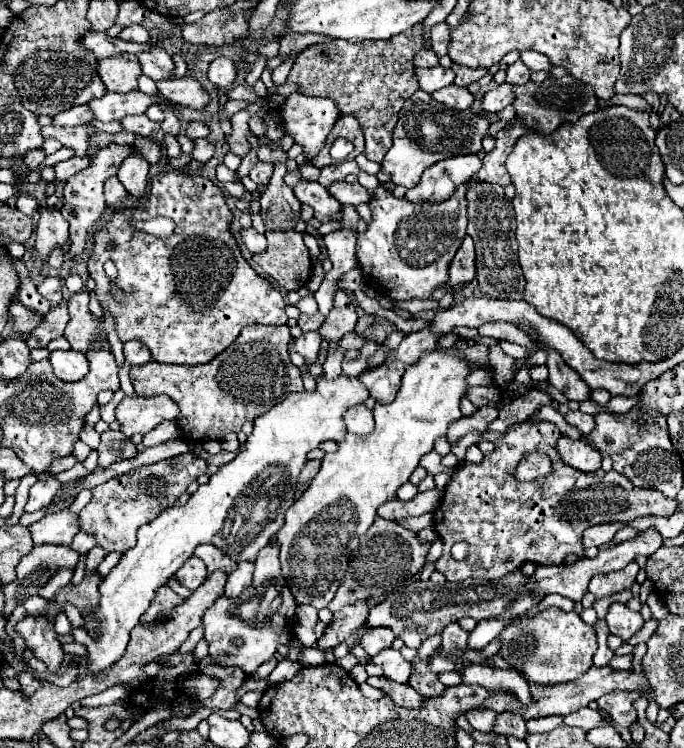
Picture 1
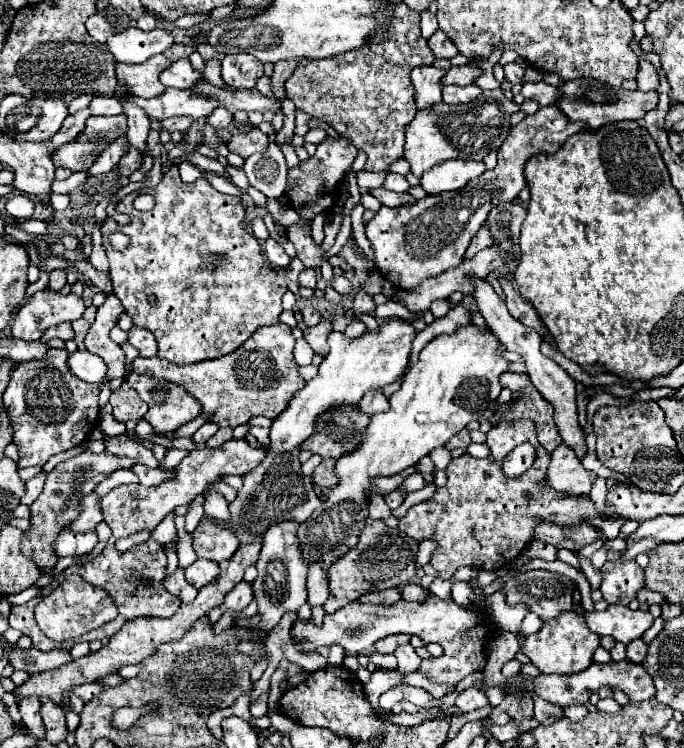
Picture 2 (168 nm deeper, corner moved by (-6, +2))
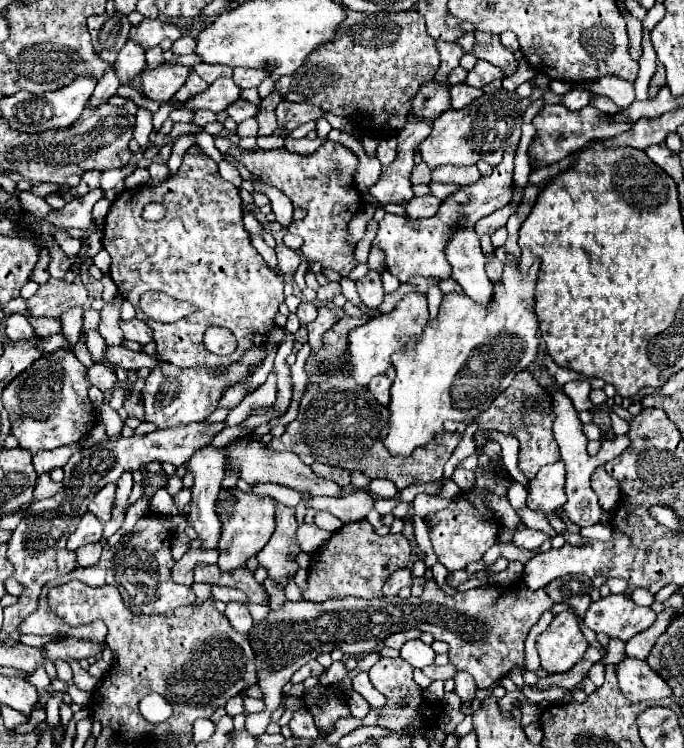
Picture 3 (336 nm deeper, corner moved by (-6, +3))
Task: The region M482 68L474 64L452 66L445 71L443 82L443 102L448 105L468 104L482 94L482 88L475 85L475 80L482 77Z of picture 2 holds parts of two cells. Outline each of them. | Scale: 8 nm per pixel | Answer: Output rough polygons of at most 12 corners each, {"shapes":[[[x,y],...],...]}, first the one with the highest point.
{"shapes":[[[469,63],[445,71],[444,86],[471,86],[482,68]],[[444,86],[443,102],[468,104],[482,92],[471,86]]]}

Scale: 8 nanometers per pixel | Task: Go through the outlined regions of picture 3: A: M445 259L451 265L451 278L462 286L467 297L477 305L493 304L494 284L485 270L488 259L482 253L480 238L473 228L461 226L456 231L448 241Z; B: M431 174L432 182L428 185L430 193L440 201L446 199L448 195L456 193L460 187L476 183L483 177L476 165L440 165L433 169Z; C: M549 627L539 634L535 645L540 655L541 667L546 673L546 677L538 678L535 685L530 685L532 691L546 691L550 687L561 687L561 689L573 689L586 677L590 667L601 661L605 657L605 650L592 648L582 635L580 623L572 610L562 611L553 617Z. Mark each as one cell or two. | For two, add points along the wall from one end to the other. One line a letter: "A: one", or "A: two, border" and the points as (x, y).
A: one
B: two, border (432, 182), (454, 182), (461, 186)
C: two, border (590, 646), (570, 668), (549, 674)

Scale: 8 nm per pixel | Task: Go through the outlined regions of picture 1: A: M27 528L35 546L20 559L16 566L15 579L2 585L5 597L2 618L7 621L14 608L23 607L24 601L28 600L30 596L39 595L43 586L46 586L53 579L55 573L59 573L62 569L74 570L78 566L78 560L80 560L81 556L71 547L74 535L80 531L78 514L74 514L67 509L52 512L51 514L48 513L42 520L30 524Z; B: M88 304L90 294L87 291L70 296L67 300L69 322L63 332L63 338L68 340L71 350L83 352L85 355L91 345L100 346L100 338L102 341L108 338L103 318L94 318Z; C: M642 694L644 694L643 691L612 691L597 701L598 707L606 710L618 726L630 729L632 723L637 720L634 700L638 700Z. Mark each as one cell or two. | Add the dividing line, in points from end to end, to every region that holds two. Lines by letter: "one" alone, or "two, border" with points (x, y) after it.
A: two, border (35, 545), (53, 543), (70, 546)
B: one
C: one

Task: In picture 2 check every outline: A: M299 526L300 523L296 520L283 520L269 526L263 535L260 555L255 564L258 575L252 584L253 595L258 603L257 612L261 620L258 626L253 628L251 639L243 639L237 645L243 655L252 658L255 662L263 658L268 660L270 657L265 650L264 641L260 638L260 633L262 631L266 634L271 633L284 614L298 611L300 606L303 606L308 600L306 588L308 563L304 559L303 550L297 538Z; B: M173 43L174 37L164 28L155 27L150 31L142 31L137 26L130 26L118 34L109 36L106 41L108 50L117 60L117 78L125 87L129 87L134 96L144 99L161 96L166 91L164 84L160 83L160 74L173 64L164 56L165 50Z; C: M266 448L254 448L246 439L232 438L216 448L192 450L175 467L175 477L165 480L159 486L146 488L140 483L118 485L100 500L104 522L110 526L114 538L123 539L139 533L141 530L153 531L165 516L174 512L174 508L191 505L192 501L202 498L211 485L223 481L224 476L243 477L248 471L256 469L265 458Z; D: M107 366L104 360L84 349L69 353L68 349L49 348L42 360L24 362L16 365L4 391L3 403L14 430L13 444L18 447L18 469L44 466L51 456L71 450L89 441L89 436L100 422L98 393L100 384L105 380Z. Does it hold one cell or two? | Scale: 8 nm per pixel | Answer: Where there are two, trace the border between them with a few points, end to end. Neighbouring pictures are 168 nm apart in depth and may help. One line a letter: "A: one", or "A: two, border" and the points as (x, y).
A: one
B: two, border (163, 53), (154, 54), (139, 63), (117, 63)
C: one
D: two, border (69, 353), (67, 366), (74, 374), (86, 382), (100, 383)

